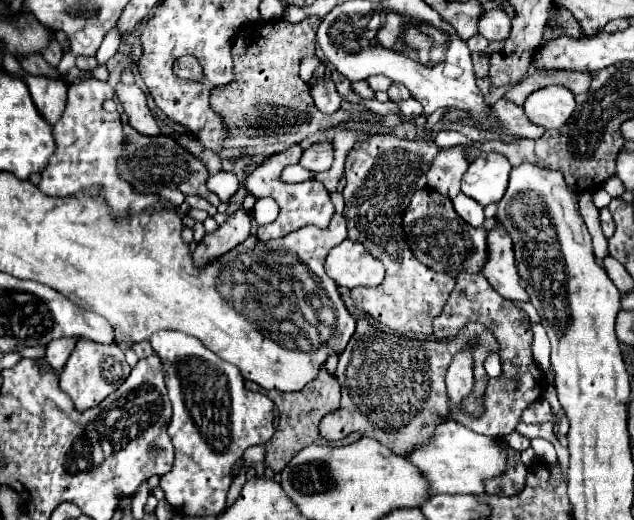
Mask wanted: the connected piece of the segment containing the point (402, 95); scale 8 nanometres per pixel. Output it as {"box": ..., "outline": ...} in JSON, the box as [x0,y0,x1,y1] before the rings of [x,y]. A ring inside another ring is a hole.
{"box":[388,82,410,102],"outline":[[[392,82],[390,88],[388,88],[388,96],[390,96],[392,102],[396,102],[396,100],[406,100],[406,98],[410,98],[410,92],[406,90],[406,86],[402,86],[402,84],[398,84],[398,82]]]}

